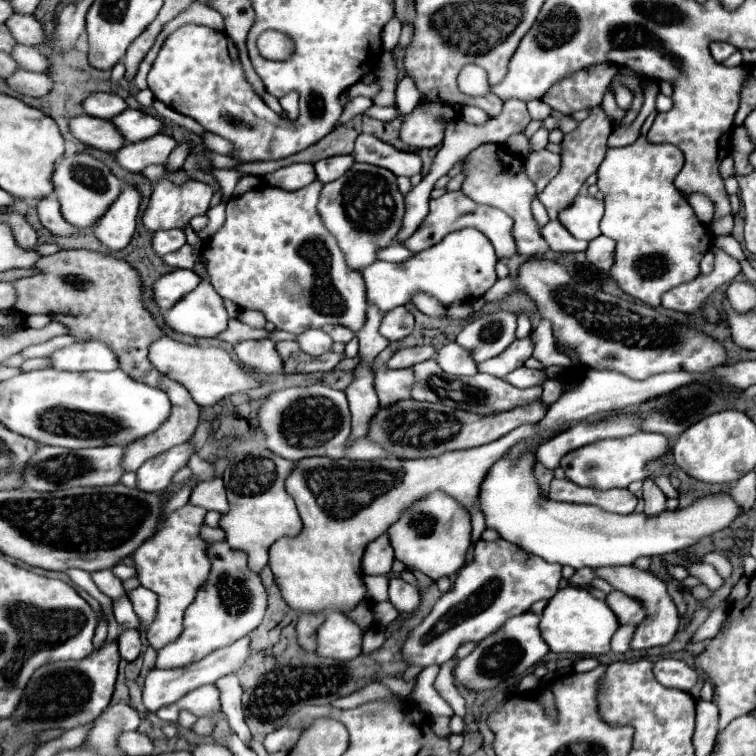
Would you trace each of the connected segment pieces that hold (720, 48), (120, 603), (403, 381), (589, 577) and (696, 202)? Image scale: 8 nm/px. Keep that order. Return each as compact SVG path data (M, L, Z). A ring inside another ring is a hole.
M712 42L710 52L712 52L716 62L724 62L728 56L732 56L736 52L736 48L732 44L728 44L728 42Z
M128 598L114 600L114 616L120 628L138 628L138 616L132 610L132 604Z
M378 370L374 374L374 390L378 394L380 408L388 408L400 400L410 398L412 380L412 370Z
M582 568L582 570L576 570L576 574L572 576L570 582L572 582L574 586L590 586L590 582L592 582L594 578L598 578L598 576L594 574L592 568Z
M688 194L688 204L692 206L694 214L700 218L704 224L712 222L714 215L714 205L704 194Z

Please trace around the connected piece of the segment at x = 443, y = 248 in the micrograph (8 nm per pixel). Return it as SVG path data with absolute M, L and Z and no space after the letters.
M462 228L450 232L444 240L430 246L428 250L414 254L406 262L392 264L392 262L376 260L376 264L370 264L362 270L362 276L366 280L368 302L378 304L382 312L388 312L402 304L410 304L414 294L418 292L428 294L440 300L440 304L448 306L456 300L482 298L484 292L490 290L498 280L494 276L496 262L498 258L494 256L494 248L490 240L476 228Z

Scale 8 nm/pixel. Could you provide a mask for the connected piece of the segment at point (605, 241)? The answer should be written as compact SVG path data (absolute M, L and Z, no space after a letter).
M598 236L596 240L592 240L586 248L586 258L590 264L594 264L598 270L608 270L612 264L612 256L614 256L614 240L606 238L606 236Z

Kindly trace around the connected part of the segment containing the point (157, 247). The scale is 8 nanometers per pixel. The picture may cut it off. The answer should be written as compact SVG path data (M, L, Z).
M158 230L158 232L154 232L152 246L154 246L154 252L158 256L174 252L184 244L186 244L186 234L182 230Z

